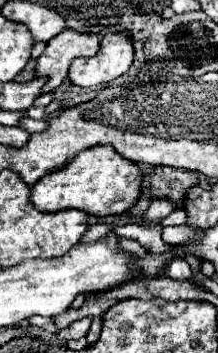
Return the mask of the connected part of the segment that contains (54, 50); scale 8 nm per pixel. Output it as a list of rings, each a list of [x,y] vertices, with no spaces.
[[[64,29],[46,43],[44,53],[36,61],[36,77],[46,77],[42,93],[56,89],[68,75],[68,67],[76,57],[92,57],[100,47],[98,35],[76,33]]]

